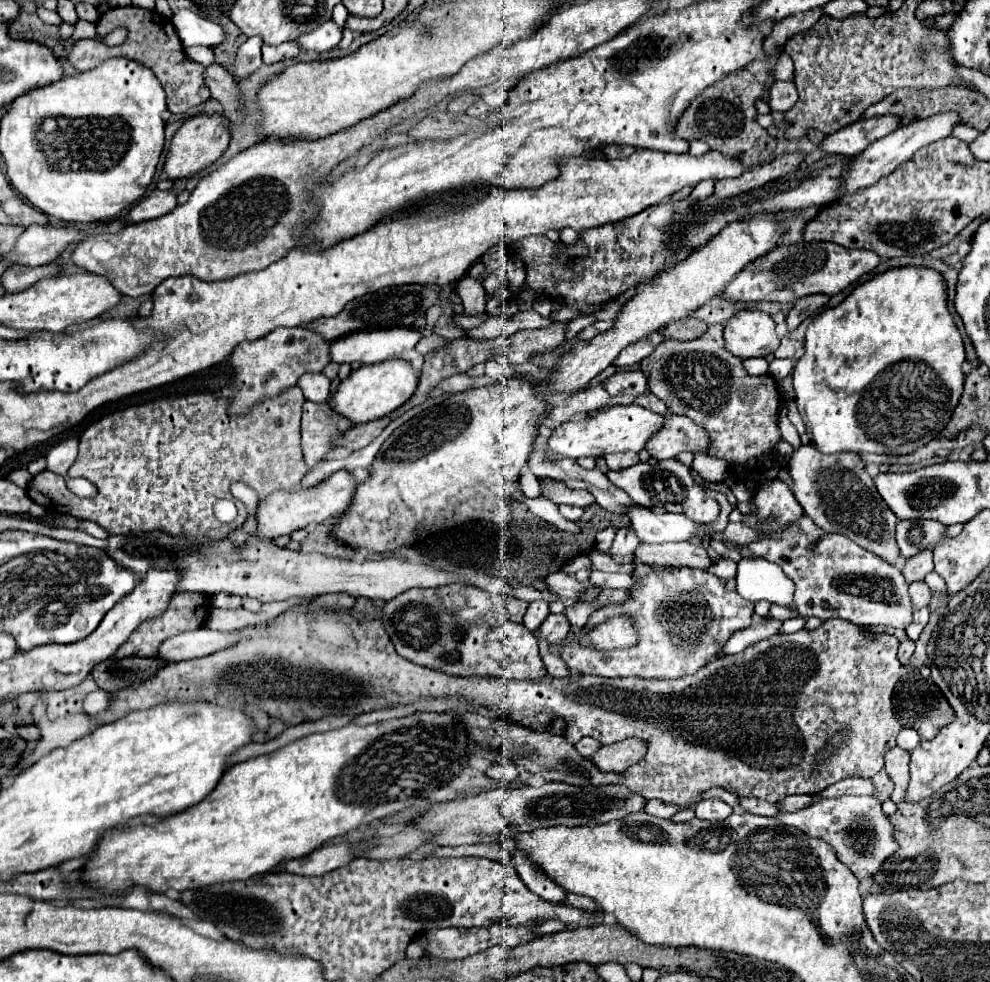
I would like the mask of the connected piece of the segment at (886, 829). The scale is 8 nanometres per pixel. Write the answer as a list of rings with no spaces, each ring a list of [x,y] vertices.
[[[840,796],[840,798],[814,798],[812,804],[808,804],[802,810],[786,812],[778,810],[774,816],[780,824],[796,826],[810,838],[820,838],[828,842],[836,858],[846,864],[858,880],[872,878],[880,872],[882,864],[894,856],[900,846],[894,838],[894,828],[890,822],[890,816],[884,814],[882,802],[874,796]]]

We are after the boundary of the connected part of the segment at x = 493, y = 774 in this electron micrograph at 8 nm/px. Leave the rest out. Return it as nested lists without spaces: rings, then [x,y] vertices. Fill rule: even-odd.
[[[492,764],[486,770],[486,776],[500,780],[500,782],[512,782],[518,776],[518,770],[516,770],[514,764]]]

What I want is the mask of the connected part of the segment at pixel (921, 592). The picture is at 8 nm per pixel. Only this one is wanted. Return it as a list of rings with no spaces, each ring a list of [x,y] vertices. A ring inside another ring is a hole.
[[[914,582],[908,588],[908,594],[912,598],[912,610],[920,610],[920,608],[928,608],[932,602],[932,590],[928,588],[926,582]]]

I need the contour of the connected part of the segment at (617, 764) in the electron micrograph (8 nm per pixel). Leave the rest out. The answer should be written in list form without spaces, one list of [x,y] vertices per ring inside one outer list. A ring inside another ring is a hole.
[[[628,738],[612,746],[602,746],[592,756],[592,762],[604,772],[626,772],[646,752],[648,752],[648,742],[644,742],[642,738]]]

